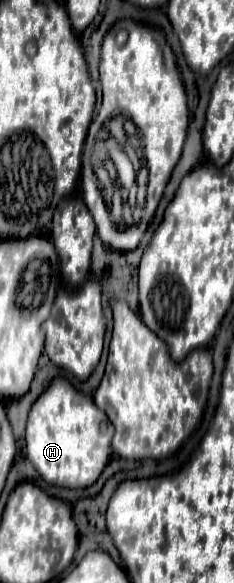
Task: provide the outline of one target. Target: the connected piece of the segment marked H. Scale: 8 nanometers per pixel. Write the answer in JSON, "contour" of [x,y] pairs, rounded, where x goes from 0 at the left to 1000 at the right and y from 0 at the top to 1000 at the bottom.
{"contour":[[[248,647],[162,681],[120,712],[111,784],[197,828],[282,839],[368,839],[419,825],[470,791],[479,746],[479,726],[453,708],[282,650]]]}

